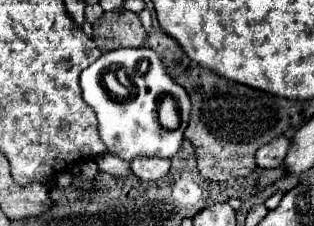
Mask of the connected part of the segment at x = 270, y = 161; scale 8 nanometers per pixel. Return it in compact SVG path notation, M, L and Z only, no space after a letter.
M278 137L278 139L274 139L272 143L260 147L260 149L256 151L258 167L274 169L274 167L282 165L284 159L286 159L288 149L290 149L290 139L286 139L286 137Z

